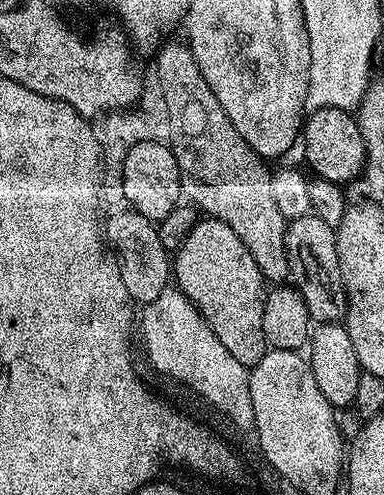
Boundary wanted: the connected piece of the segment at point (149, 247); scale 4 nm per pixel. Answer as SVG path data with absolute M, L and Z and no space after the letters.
M131 208L123 209L105 219L105 241L119 266L127 294L133 303L147 304L156 300L169 285L172 274L170 254L161 242L159 229L148 218Z

